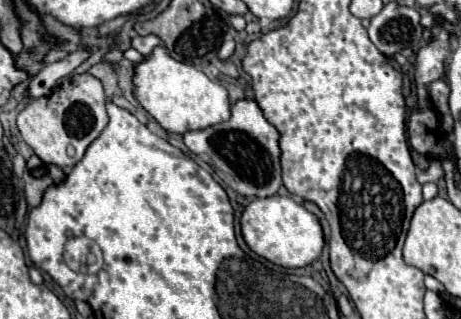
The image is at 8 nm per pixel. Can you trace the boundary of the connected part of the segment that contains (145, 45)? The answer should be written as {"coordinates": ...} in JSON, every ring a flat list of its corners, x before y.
{"coordinates":[[137,35,137,37,131,39,131,47,137,49,141,55,149,55,155,45,161,45,161,39,155,37,155,35,147,35,147,37,139,37]]}

